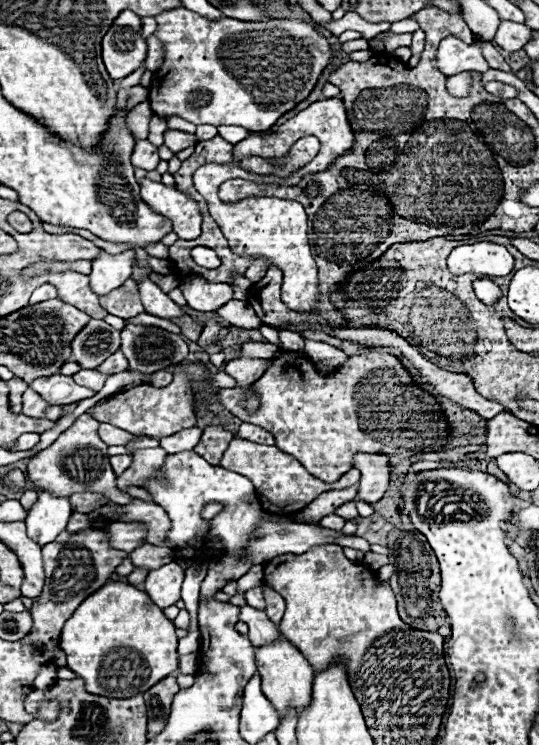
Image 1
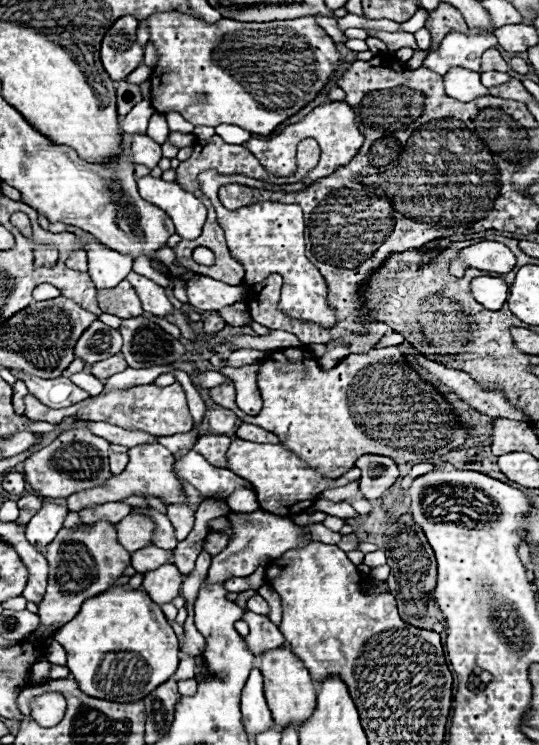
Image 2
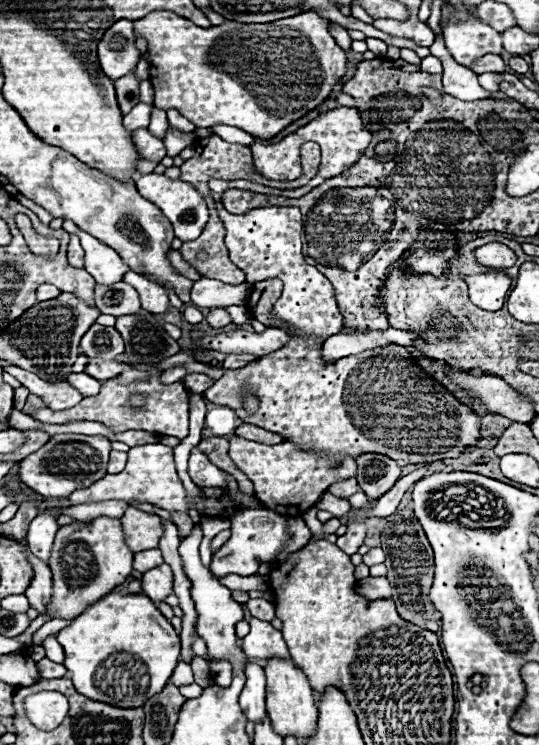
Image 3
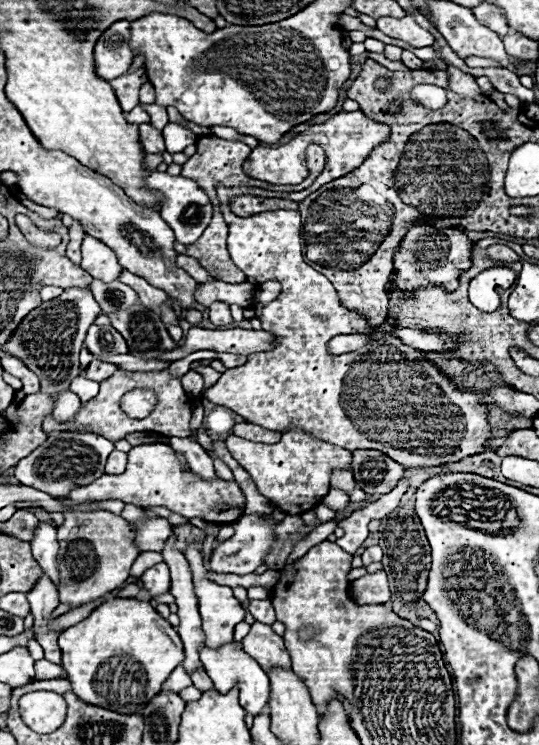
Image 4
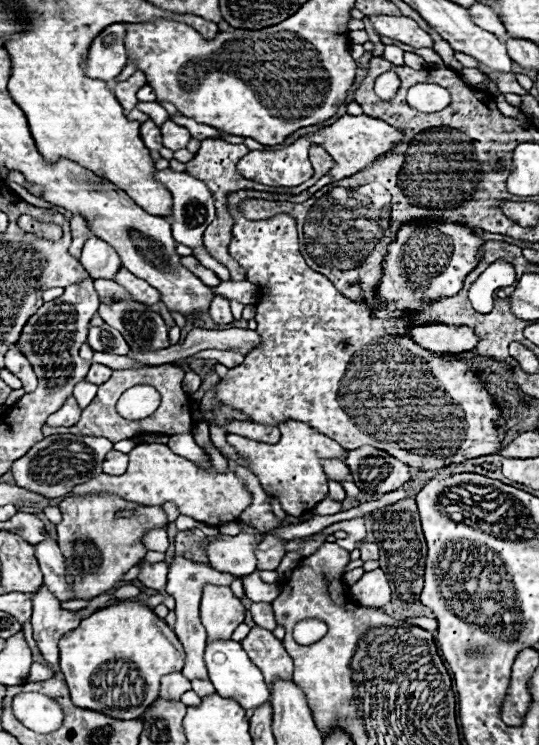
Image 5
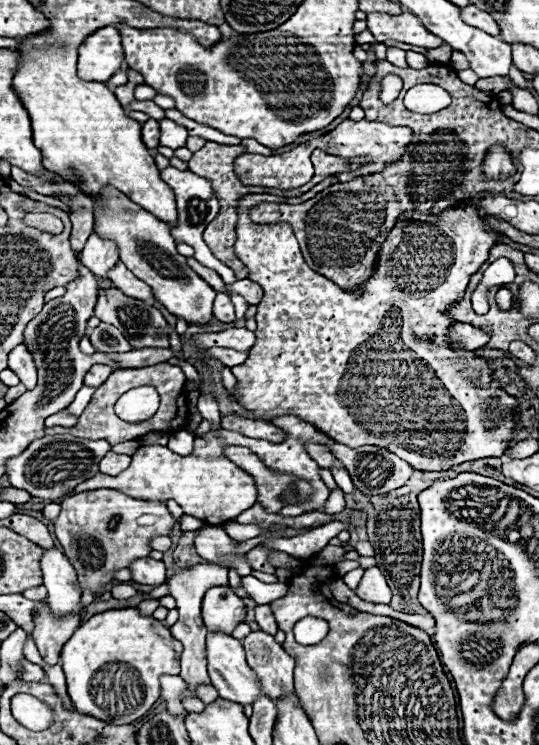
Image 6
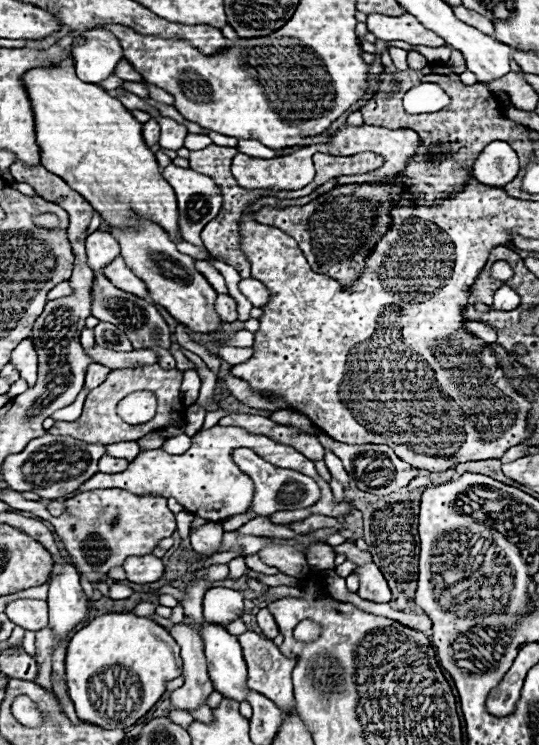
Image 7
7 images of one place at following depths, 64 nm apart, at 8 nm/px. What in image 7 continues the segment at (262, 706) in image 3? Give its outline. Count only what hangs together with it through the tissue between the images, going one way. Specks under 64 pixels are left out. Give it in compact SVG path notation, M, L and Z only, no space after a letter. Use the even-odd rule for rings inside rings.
M202 624L204 650L208 658L208 674L214 688L230 700L244 702L250 688L246 686L248 672L242 656L242 648L236 636L228 634L216 624Z

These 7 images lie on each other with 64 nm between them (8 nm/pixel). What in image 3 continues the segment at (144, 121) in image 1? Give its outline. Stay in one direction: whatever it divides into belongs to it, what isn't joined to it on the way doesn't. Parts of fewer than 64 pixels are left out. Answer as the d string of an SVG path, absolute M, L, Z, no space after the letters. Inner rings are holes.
M140 102L140 104L136 104L132 110L130 110L130 114L126 114L124 116L124 126L132 132L132 130L138 130L138 128L146 128L148 124L150 124L150 114L152 114L152 106L150 104L144 104L144 102Z

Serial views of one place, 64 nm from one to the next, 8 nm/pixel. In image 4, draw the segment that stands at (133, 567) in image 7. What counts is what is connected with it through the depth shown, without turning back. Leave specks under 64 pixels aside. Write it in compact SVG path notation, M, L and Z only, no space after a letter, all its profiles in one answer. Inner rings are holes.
M164 562L156 564L154 568L146 570L142 576L140 576L144 588L150 592L150 596L160 596L160 594L166 594L170 590L170 572L168 572L168 566Z

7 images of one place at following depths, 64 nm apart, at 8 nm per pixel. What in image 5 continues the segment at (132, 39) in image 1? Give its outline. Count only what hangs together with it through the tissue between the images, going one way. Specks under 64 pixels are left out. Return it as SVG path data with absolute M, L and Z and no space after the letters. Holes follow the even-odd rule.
M120 22L120 24L108 26L104 32L100 32L94 38L86 58L88 76L108 82L122 72L122 68L128 64L124 36L126 36L126 24Z

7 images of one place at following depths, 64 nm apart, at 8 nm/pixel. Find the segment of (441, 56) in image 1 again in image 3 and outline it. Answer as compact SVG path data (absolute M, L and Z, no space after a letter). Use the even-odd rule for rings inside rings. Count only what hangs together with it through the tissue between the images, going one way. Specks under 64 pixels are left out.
M454 10L454 20L450 20L444 28L444 42L450 56L458 64L472 68L472 64L484 54L502 52L502 40L494 28L480 22L478 18L468 16L466 10ZM430 55L421 60L420 70L429 72L431 74L443 73L443 67L441 61L433 55Z

